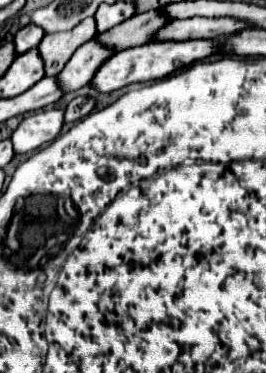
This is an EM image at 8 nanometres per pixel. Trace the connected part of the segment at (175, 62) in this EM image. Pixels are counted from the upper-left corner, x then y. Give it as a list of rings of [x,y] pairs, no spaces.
[[[189,40],[189,42],[147,42],[143,46],[137,48],[129,48],[129,50],[121,50],[115,52],[111,58],[107,58],[99,70],[93,74],[89,86],[95,88],[101,94],[109,94],[113,90],[119,90],[127,84],[133,82],[149,82],[149,80],[157,80],[163,76],[169,76],[171,72],[201,60],[205,56],[211,56],[213,52],[217,52],[217,44],[213,40]]]

